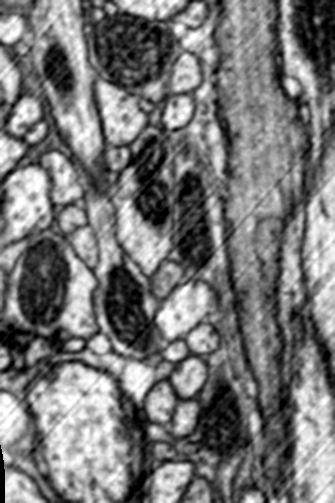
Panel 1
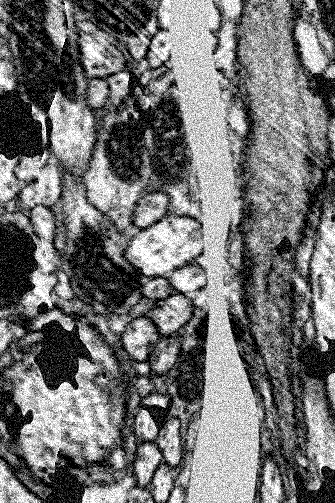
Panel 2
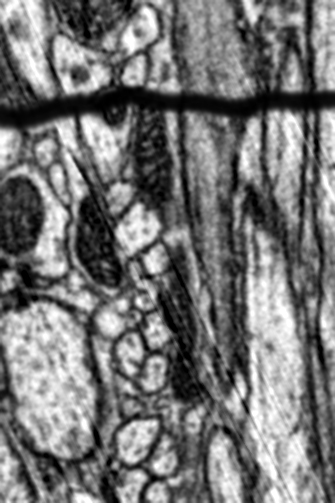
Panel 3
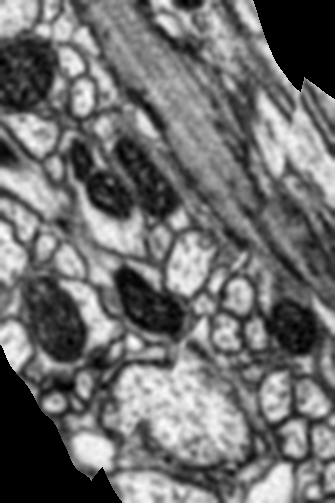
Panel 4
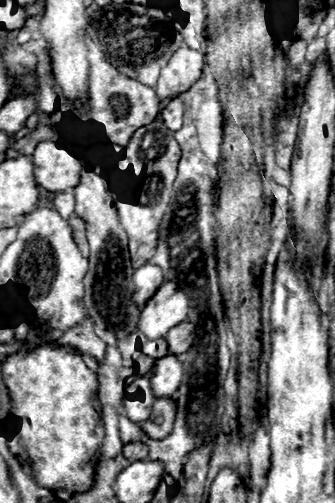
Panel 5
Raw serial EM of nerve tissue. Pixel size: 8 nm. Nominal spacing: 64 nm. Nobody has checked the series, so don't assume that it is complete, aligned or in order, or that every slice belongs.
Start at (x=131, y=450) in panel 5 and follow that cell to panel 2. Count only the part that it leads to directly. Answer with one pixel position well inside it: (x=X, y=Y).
(x=144, y=387)

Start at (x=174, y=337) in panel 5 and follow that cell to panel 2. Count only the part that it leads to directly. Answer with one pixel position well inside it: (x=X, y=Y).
(x=191, y=278)

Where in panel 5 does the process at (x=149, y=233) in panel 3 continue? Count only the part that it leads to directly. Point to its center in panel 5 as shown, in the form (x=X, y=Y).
(x=169, y=307)

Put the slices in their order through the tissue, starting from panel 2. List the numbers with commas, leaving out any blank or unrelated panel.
2, 4, 1, 3, 5

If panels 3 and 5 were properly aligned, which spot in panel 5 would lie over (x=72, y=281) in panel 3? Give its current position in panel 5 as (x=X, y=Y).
(x=86, y=332)

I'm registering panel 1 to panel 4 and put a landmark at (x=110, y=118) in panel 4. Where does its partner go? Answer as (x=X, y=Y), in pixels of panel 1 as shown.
(x=193, y=141)

